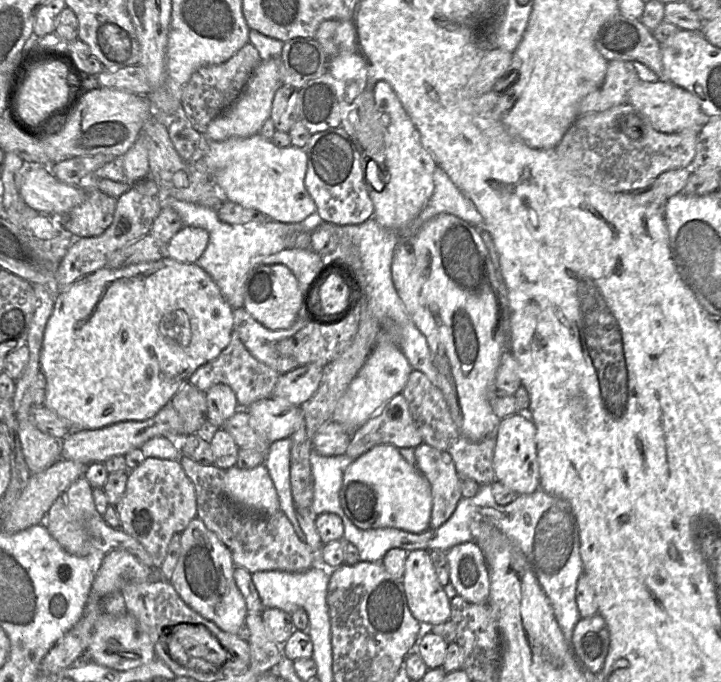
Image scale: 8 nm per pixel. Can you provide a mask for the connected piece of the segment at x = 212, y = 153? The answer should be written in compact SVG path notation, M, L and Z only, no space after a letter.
M260 134L224 141L212 141L206 137L206 154L202 158L212 172L214 184L226 200L258 210L271 220L282 223L302 223L308 218L313 218L313 215L317 215L316 203L305 186L308 156L303 148L292 145L280 148Z

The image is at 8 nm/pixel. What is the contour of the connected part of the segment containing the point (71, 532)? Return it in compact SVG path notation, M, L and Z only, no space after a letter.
M85 477L75 480L51 505L44 524L50 535L71 555L78 557L92 557L93 547L91 546L85 531L85 521L97 514L93 495L93 488Z

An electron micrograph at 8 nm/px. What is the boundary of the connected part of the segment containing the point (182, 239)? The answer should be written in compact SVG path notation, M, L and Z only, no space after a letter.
M184 226L168 243L167 256L181 263L196 263L209 244L209 233L192 226Z

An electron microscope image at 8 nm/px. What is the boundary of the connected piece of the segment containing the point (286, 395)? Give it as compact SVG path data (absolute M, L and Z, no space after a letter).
M310 363L281 374L274 389L274 396L301 406L318 390L322 371L323 367Z

